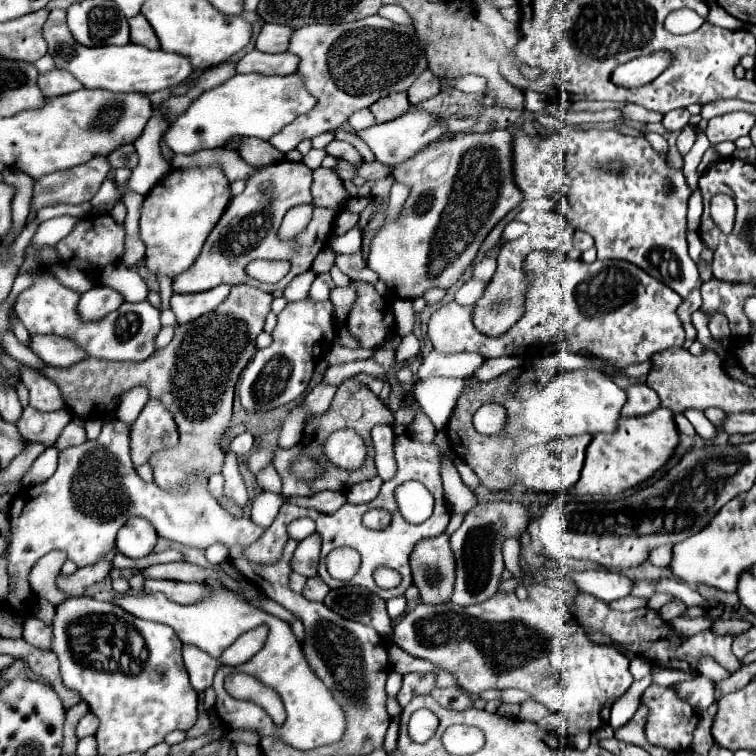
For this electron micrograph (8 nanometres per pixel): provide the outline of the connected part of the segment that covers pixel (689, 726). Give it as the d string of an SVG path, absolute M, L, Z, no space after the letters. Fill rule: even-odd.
M650 685L644 691L644 703L650 707L648 723L646 723L646 737L658 747L666 747L672 753L682 753L692 745L692 731L698 727L698 715L690 707L690 703L684 703L676 695L672 687L660 687L660 685Z

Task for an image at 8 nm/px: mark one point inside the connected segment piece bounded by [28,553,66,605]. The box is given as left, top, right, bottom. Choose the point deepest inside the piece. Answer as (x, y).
(41, 578)

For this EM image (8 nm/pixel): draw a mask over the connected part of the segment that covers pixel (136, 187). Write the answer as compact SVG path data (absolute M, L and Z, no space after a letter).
M154 115L148 121L140 139L136 139L134 147L140 161L138 167L132 171L130 181L126 183L128 189L140 195L148 195L148 191L152 191L152 187L160 183L160 179L164 179L164 173L172 171L172 163L164 159L160 149L160 137L168 125L170 123L164 121L160 115Z

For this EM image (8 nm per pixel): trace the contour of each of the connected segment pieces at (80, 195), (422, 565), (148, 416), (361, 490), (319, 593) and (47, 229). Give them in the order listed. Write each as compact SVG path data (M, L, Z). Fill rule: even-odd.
M98 155L98 159L92 159L84 165L44 175L34 183L32 207L42 209L48 205L78 205L90 201L98 193L108 171L108 155Z
M442 533L432 539L422 539L412 549L410 567L412 567L414 585L420 589L422 603L450 601L456 579L450 535ZM432 557L438 557L438 561Z
M150 399L132 425L132 461L140 467L150 461L156 451L172 449L178 443L178 427L172 413L158 401Z
M374 477L374 479L368 479L368 481L356 483L354 487L350 487L350 491L346 493L346 497L348 497L350 503L366 503L366 501L372 501L378 495L380 485L382 485L382 479L380 477Z
M310 577L302 589L302 595L310 601L322 601L328 595L330 587L320 577Z
M56 217L56 219L44 221L44 223L38 227L38 231L36 231L30 247L26 249L26 257L36 257L36 259L38 259L36 247L56 245L64 235L68 235L68 233L72 231L72 227L74 227L76 221L78 221L76 217Z

